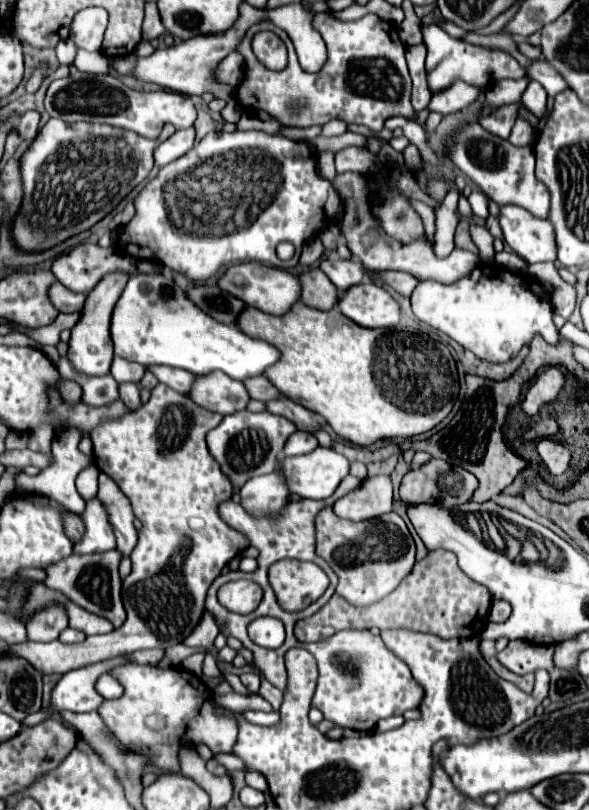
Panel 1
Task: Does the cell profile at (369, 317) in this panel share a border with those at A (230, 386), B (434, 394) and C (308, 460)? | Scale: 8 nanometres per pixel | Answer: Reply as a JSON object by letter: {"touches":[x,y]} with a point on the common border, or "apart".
{"A":"apart","B":{"touches":[358,323]},"C":"apart"}

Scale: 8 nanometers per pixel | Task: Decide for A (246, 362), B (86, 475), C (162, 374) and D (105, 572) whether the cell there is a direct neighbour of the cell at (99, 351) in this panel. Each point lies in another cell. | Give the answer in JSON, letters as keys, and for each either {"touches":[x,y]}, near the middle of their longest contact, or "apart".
{"A":{"touches":[111,315]},"B":"apart","C":"apart","D":"apart"}

